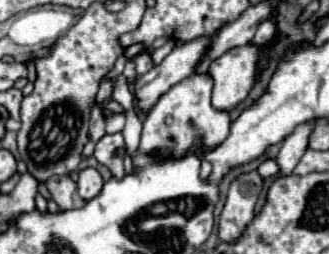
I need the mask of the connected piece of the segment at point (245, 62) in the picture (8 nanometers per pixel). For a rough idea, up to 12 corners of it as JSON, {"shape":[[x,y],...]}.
{"shape":[[261,45],[213,59],[213,107],[231,111],[255,83]]}

